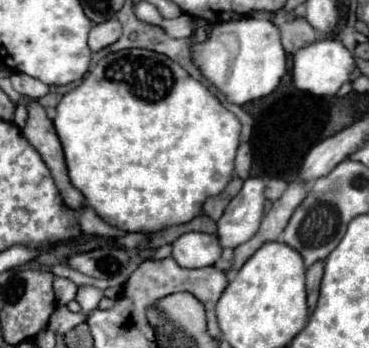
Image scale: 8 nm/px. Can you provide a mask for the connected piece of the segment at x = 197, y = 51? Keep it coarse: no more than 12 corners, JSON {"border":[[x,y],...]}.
{"border":[[271,18],[215,24],[195,66],[233,104],[269,96],[287,72]]}

